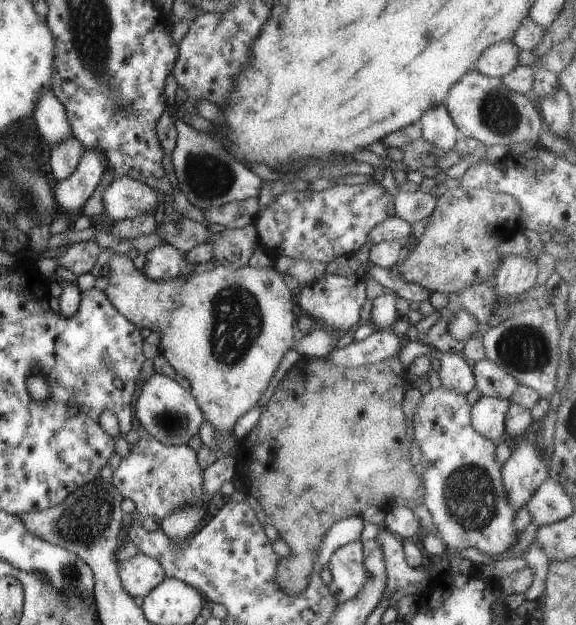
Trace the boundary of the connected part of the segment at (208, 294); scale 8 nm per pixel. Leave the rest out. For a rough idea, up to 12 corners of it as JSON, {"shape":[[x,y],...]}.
{"shape":[[128,254],[107,298],[190,383],[216,433],[296,347],[274,268],[149,280]]}

